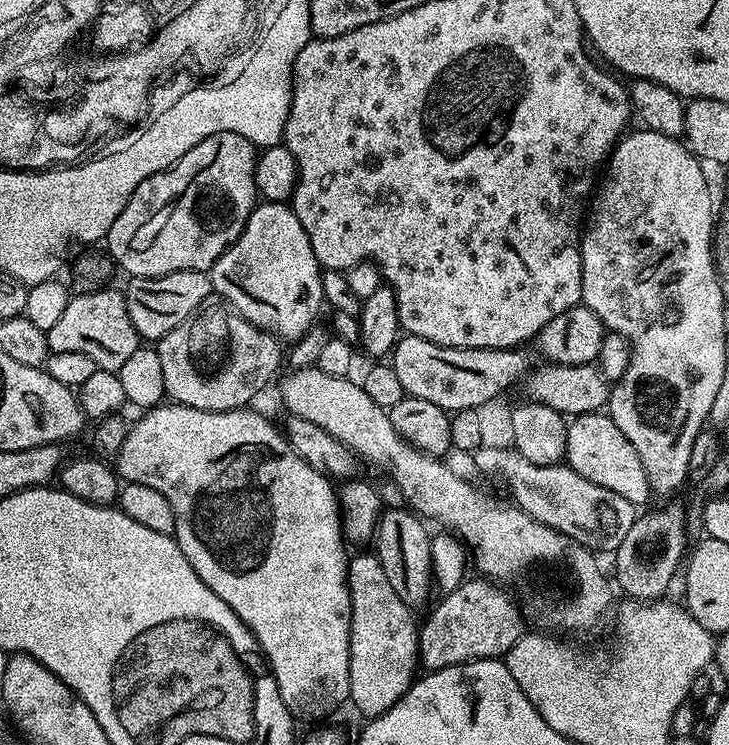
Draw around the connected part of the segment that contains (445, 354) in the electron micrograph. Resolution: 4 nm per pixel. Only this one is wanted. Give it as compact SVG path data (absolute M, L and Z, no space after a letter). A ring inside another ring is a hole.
M401 335L392 347L390 365L394 373L402 381L402 390L414 398L426 398L426 402L434 402L443 412L455 414L471 408L483 409L483 404L491 402L510 384L517 384L533 371L532 356L523 347L518 348L447 348L434 342L426 342L426 338Z

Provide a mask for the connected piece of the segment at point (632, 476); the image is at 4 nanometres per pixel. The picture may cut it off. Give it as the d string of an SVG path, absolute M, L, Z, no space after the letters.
M603 411L587 412L571 417L567 426L564 460L568 467L582 474L582 478L590 478L594 486L606 486L606 490L614 490L614 494L622 494L622 498L632 504L643 506L650 497L650 489L642 458L638 458L638 450L626 442L626 434L618 430L611 416Z

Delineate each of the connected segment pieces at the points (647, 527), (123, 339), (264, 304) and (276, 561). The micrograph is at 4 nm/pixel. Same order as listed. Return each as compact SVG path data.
M668 508L665 512L652 512L649 516L641 515L635 522L634 526L630 526L630 534L626 534L626 538L622 542L622 546L618 546L614 553L616 559L616 580L614 576L614 584L617 589L621 588L625 592L627 599L632 602L651 602L659 600L665 595L664 592L672 584L672 575L681 567L682 561L686 556L686 548L684 552L684 512L680 508Z
M107 286L81 296L73 295L59 315L58 322L46 328L49 352L86 354L94 358L99 371L119 373L126 358L130 358L130 354L141 347L142 341L134 330L134 324L130 322L123 291L114 287Z
M284 202L257 203L248 215L239 238L223 252L218 262L214 262L210 275L215 295L228 301L234 311L239 316L245 316L251 324L257 324L265 332L273 333L285 341L298 341L308 328L317 323L316 314L326 304L320 281L322 266L316 260L306 230L302 230L302 222L298 222L298 214L294 214L291 206Z
M164 402L159 406L147 409L144 416L128 429L128 436L122 442L120 452L114 459L114 468L121 481L142 486L154 486L158 494L166 494L166 502L174 509L176 545L186 554L190 566L242 618L242 622L254 634L260 644L260 651L268 662L272 677L278 682L278 694L282 694L282 702L286 702L293 717L304 720L320 720L328 716L340 703L349 699L350 688L350 622L352 621L352 603L348 589L348 562L350 552L344 549L346 537L342 527L342 513L337 489L332 488L333 481L317 468L311 468L284 439L284 433L276 428L260 412L248 412L247 407L235 408L229 412L203 412L185 404Z

